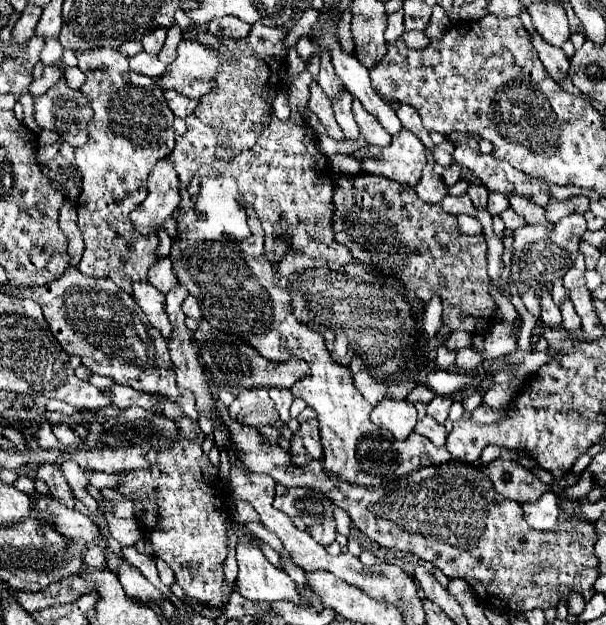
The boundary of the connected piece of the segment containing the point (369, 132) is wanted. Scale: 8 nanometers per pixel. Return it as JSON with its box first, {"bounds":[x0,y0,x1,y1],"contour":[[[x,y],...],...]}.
{"bounds":[353,100,391,148],"contour":[[[353,100],[353,116],[355,116],[355,122],[359,124],[359,132],[367,140],[367,144],[373,144],[373,146],[379,146],[379,148],[391,144],[391,136],[373,118],[373,114],[369,114],[363,108],[363,104],[359,100]]]}

